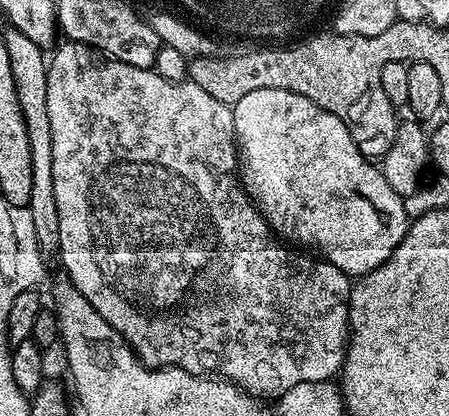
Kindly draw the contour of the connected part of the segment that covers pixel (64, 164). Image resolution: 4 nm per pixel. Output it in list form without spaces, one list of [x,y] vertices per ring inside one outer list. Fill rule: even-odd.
[[[65,40],[65,41],[64,41],[64,42],[63,42],[63,43],[60,43],[60,44],[57,44],[57,45],[56,45],[56,46],[55,46],[55,49],[54,49],[54,52],[53,52],[53,53],[52,53],[52,54],[51,54],[51,57],[50,57],[50,60],[49,60],[49,61],[48,61],[48,78],[47,78],[47,79],[46,79],[46,111],[47,111],[47,112],[48,112],[48,113],[49,113],[49,114],[50,114],[50,132],[51,132],[51,134],[52,134],[52,138],[54,138],[54,200],[56,200],[56,201],[57,201],[57,202],[58,202],[58,235],[59,235],[59,236],[60,236],[60,251],[59,251],[59,254],[58,254],[58,261],[61,261],[61,263],[62,263],[62,264],[64,264],[64,269],[65,269],[65,271],[66,271],[66,272],[68,272],[68,273],[65,273],[65,274],[66,274],[66,277],[67,277],[67,280],[69,280],[69,281],[72,281],[72,282],[73,282],[73,283],[74,283],[74,287],[78,287],[78,291],[82,291],[82,295],[86,295],[86,303],[90,303],[90,304],[91,304],[91,305],[93,305],[93,306],[94,306],[94,311],[98,311],[98,315],[102,315],[102,319],[106,319],[106,323],[110,323],[110,327],[114,327],[114,331],[118,331],[118,332],[119,332],[119,333],[121,333],[121,335],[123,335],[123,336],[124,336],[124,338],[125,338],[125,339],[126,339],[126,343],[127,343],[127,344],[128,344],[128,345],[129,345],[129,347],[130,347],[130,348],[131,348],[131,349],[133,349],[133,350],[134,350],[134,351],[135,351],[135,352],[136,352],[136,355],[137,355],[137,357],[139,357],[139,359],[140,359],[140,362],[141,362],[141,363],[142,363],[142,364],[144,364],[144,365],[148,365],[148,366],[150,366],[150,367],[151,367],[151,369],[166,369],[166,368],[169,368],[169,367],[179,367],[179,368],[182,368],[182,369],[186,369],[186,370],[188,370],[188,372],[189,372],[189,373],[199,373],[199,374],[201,374],[201,375],[219,375],[219,376],[220,376],[220,377],[221,377],[221,378],[224,378],[224,379],[227,379],[227,380],[229,380],[229,381],[231,381],[231,382],[232,382],[232,384],[233,384],[233,385],[237,385],[237,386],[238,386],[238,388],[240,388],[240,389],[244,389],[244,390],[246,390],[246,391],[247,391],[247,393],[251,393],[251,394],[252,394],[252,396],[253,396],[253,397],[255,397],[255,398],[257,398],[257,399],[269,399],[269,398],[268,398],[268,397],[272,397],[272,398],[271,398],[271,399],[278,399],[278,398],[279,398],[279,397],[281,397],[281,395],[282,395],[282,394],[283,394],[283,393],[285,393],[285,392],[286,392],[286,391],[290,391],[290,387],[298,387],[298,383],[318,383],[318,382],[319,382],[319,381],[330,381],[330,380],[333,380],[333,378],[335,378],[335,377],[336,377],[336,376],[337,376],[337,374],[339,374],[339,373],[340,373],[340,372],[341,372],[341,370],[343,370],[343,368],[344,368],[344,358],[345,358],[345,356],[346,356],[346,354],[347,354],[347,352],[348,352],[348,338],[349,338],[349,336],[350,336],[350,330],[349,330],[349,327],[348,327],[348,304],[349,304],[349,303],[350,303],[350,295],[351,295],[351,294],[352,294],[352,287],[353,287],[353,282],[352,282],[352,281],[351,281],[351,280],[350,280],[350,278],[349,278],[349,276],[348,276],[348,274],[347,274],[347,273],[343,273],[343,272],[342,272],[342,271],[341,271],[341,270],[340,270],[340,269],[339,269],[339,268],[338,268],[338,267],[334,267],[334,266],[333,266],[333,265],[332,265],[332,264],[330,264],[330,263],[329,263],[329,261],[325,261],[325,260],[323,260],[323,259],[317,259],[317,258],[316,258],[316,257],[315,257],[315,256],[312,256],[312,255],[301,255],[301,254],[300,254],[300,253],[299,253],[299,252],[296,252],[296,251],[293,251],[293,250],[292,250],[292,249],[291,249],[291,248],[289,248],[289,246],[288,246],[288,245],[287,245],[287,244],[285,244],[285,242],[284,242],[284,241],[283,241],[283,240],[281,240],[281,238],[280,238],[280,237],[279,237],[279,236],[277,236],[277,234],[275,234],[275,233],[273,233],[273,231],[272,231],[272,229],[271,229],[271,228],[270,228],[270,227],[269,227],[269,226],[268,226],[268,222],[267,222],[267,221],[265,221],[265,220],[264,220],[264,216],[262,216],[262,215],[261,215],[261,214],[260,214],[260,212],[259,212],[259,211],[257,211],[257,209],[256,209],[256,206],[255,206],[255,205],[253,205],[253,203],[252,203],[252,201],[251,201],[251,199],[250,199],[250,198],[248,198],[248,195],[247,195],[247,193],[245,193],[245,192],[244,192],[244,186],[243,186],[243,185],[241,185],[241,184],[240,184],[240,179],[239,179],[239,176],[238,176],[238,154],[237,154],[237,151],[236,151],[236,132],[235,132],[235,131],[234,131],[234,115],[233,115],[233,114],[232,114],[232,106],[231,106],[231,105],[227,105],[227,104],[226,104],[226,103],[222,103],[222,102],[221,102],[221,101],[219,101],[219,100],[218,100],[218,99],[214,99],[214,95],[210,95],[210,94],[209,94],[209,93],[207,93],[207,91],[202,91],[202,87],[198,87],[198,86],[197,86],[197,85],[196,85],[196,84],[194,84],[194,82],[192,82],[192,80],[190,80],[190,79],[183,79],[183,80],[184,80],[184,81],[167,81],[167,79],[166,79],[166,78],[164,78],[164,77],[163,77],[163,75],[162,75],[162,74],[160,74],[160,73],[156,73],[156,72],[157,72],[157,70],[156,70],[156,69],[155,69],[155,68],[150,68],[150,69],[143,69],[143,68],[142,68],[142,67],[130,67],[130,66],[129,66],[129,65],[127,65],[127,64],[126,64],[126,63],[122,63],[122,62],[121,62],[121,61],[114,61],[114,60],[109,60],[109,61],[108,61],[108,62],[107,62],[107,64],[108,64],[108,65],[99,65],[99,63],[98,63],[98,62],[96,62],[96,61],[95,61],[95,59],[94,59],[94,58],[92,58],[92,56],[94,56],[94,53],[93,53],[93,50],[92,50],[92,49],[91,49],[91,48],[89,48],[89,46],[86,46],[86,45],[80,45],[80,44],[78,44],[78,42],[76,42],[76,41],[70,41],[70,40]]]

